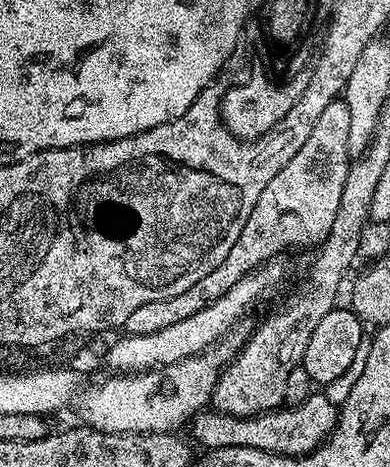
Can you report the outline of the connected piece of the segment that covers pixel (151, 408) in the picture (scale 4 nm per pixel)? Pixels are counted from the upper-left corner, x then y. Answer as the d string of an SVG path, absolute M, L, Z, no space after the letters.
M232 328L207 350L191 354L177 362L145 370L142 374L108 376L97 386L88 386L76 398L79 421L94 430L111 434L167 434L179 431L179 426L196 417L212 401L212 393L224 367L239 352L245 331Z

